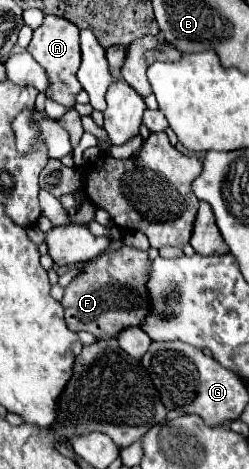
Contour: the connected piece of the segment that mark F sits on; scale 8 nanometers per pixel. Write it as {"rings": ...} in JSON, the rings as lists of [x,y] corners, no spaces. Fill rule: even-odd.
{"rings":[[[123,245],[117,251],[109,251],[87,261],[81,273],[65,287],[63,309],[65,323],[71,331],[89,331],[97,339],[117,337],[125,327],[141,327],[143,319],[151,311],[151,301],[147,293],[147,277],[151,273],[151,259],[147,253]],[[109,265],[109,269],[105,267]],[[105,269],[107,281],[105,283]]]}

